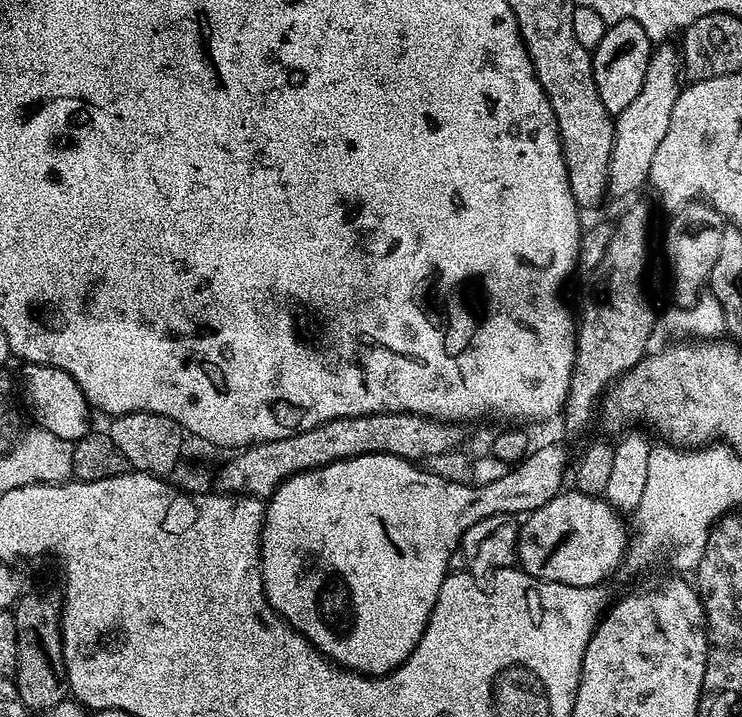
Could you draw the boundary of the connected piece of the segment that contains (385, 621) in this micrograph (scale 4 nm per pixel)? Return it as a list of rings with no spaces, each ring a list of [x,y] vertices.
[[[544,444],[541,448],[533,447],[529,451],[528,455],[520,461],[519,464],[509,467],[508,473],[502,478],[498,478],[498,482],[490,482],[486,486],[473,486],[471,483],[452,483],[448,480],[438,477],[437,474],[425,471],[419,463],[403,460],[397,456],[391,456],[385,452],[379,452],[378,454],[362,454],[361,456],[355,456],[349,460],[339,460],[333,464],[327,464],[321,468],[315,468],[309,472],[299,472],[297,476],[291,476],[289,480],[283,480],[276,488],[275,494],[267,501],[264,509],[264,532],[260,536],[260,573],[262,574],[262,582],[264,583],[264,592],[268,596],[270,606],[275,610],[283,620],[288,622],[288,625],[294,630],[298,630],[303,636],[310,641],[315,648],[322,653],[323,656],[327,656],[329,660],[334,664],[340,665],[341,668],[347,668],[349,672],[358,672],[361,676],[387,676],[388,673],[395,670],[402,662],[406,662],[410,658],[410,654],[418,646],[418,642],[422,638],[422,634],[426,630],[428,625],[428,619],[430,614],[434,610],[434,602],[438,598],[438,590],[442,590],[442,582],[447,576],[450,575],[450,569],[448,563],[452,556],[457,555],[460,547],[460,539],[466,534],[466,530],[470,530],[471,524],[476,522],[482,522],[483,516],[492,515],[493,511],[501,512],[502,514],[510,514],[514,517],[519,517],[521,514],[527,514],[538,510],[542,506],[546,506],[546,502],[550,502],[550,498],[554,498],[565,487],[564,484],[564,471],[570,468],[570,460],[568,464],[568,452],[560,444]]]

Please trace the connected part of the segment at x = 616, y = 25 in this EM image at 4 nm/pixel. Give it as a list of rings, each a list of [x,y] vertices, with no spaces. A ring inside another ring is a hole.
[[[619,20],[608,25],[606,34],[602,34],[602,42],[591,49],[592,73],[594,86],[598,86],[598,98],[602,98],[602,106],[613,114],[619,114],[634,102],[638,90],[642,90],[642,81],[646,78],[646,66],[650,66],[654,42],[633,20]]]

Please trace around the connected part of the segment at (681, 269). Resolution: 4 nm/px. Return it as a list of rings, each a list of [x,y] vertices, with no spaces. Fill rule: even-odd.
[[[700,198],[690,204],[683,204],[671,216],[668,233],[664,236],[664,256],[668,259],[668,272],[672,275],[672,300],[680,310],[687,310],[694,306],[705,291],[710,270],[718,259],[718,245],[722,242],[726,221]]]

